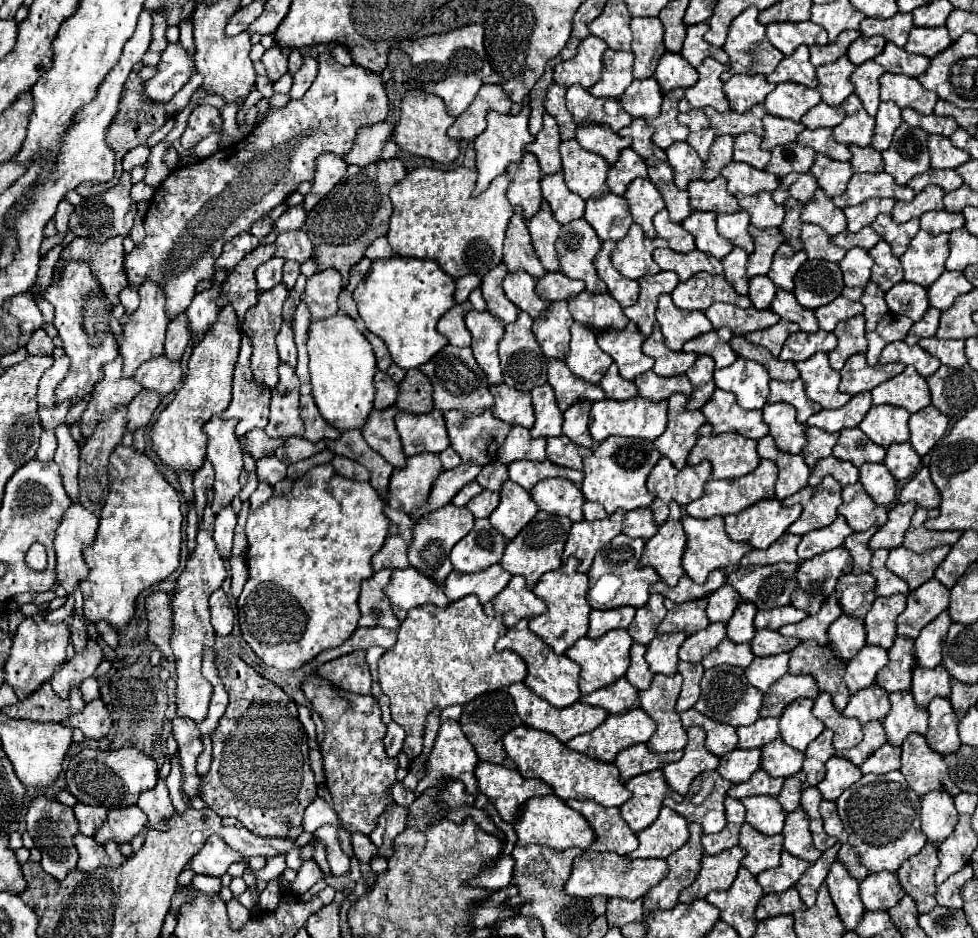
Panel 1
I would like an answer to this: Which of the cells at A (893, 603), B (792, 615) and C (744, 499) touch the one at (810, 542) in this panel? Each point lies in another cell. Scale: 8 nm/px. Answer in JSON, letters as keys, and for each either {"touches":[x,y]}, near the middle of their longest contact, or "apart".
{"A":"apart","B":"apart","C":"apart"}

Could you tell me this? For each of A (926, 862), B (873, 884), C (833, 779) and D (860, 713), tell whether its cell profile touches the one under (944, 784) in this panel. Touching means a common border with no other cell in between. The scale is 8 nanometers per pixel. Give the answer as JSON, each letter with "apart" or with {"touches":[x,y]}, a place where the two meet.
{"A":"apart","B":"apart","C":"apart","D":"apart"}

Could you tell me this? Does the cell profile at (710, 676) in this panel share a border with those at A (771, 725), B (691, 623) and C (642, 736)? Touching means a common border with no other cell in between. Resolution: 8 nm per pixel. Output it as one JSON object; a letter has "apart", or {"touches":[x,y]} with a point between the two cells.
{"A":{"touches":[747,724]},"B":"apart","C":"apart"}

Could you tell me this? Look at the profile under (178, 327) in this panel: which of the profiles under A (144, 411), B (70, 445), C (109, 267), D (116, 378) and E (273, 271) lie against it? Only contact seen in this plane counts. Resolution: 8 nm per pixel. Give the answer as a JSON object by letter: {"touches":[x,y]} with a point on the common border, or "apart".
{"A":"apart","B":"apart","C":"apart","D":"apart","E":"apart"}

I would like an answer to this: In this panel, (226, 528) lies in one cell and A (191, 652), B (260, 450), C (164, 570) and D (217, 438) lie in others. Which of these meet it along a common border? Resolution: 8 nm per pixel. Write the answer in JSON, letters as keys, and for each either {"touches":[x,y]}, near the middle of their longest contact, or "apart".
{"A":{"touches":[214,540]},"B":"apart","C":"apart","D":{"touches":[221,508]}}

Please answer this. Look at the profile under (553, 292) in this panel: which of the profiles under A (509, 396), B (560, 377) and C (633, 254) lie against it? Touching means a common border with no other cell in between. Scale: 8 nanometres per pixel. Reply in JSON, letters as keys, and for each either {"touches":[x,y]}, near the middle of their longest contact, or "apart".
{"A":"apart","B":"apart","C":"apart"}

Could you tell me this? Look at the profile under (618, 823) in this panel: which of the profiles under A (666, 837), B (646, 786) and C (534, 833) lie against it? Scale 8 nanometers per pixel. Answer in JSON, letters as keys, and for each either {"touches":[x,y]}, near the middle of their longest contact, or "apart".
{"A":{"touches":[637,845]},"B":{"touches":[626,822]},"C":{"touches":[585,820]}}

